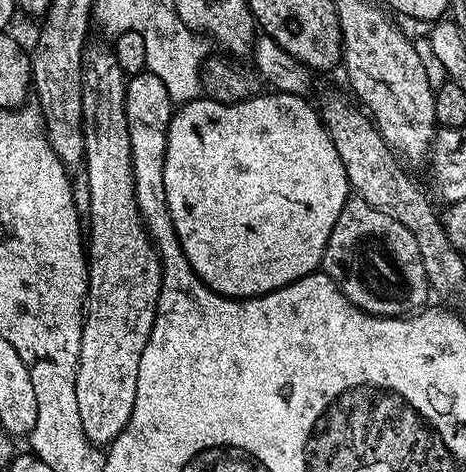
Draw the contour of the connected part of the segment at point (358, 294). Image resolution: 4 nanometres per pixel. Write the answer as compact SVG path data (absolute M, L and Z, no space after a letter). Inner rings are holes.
M358 196L348 197L347 203L341 208L341 216L337 216L337 224L333 224L333 232L329 232L323 253L321 270L332 278L354 306L379 318L410 316L428 305L429 290L426 285L399 286L399 274L418 280L426 276L413 232L409 232L405 224L393 220L393 216L373 208L373 204ZM382 250L387 250L391 257L391 271L388 274L383 266L367 266L367 262L378 260Z

